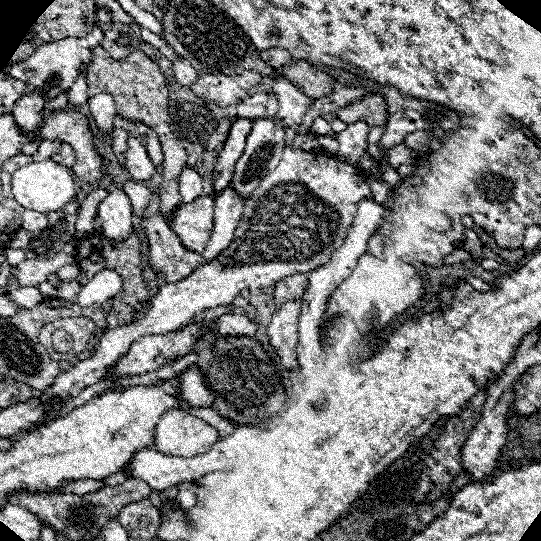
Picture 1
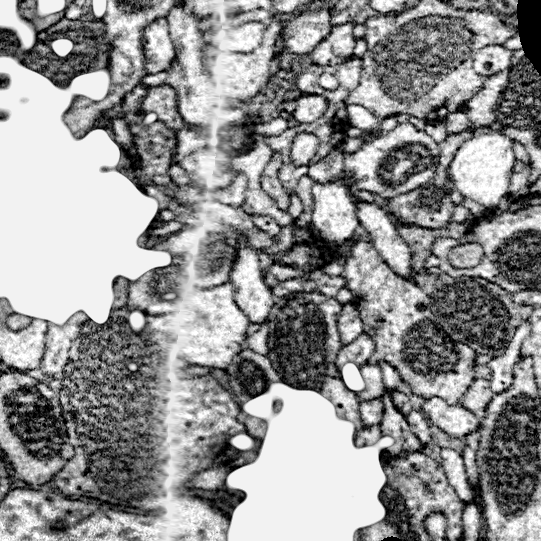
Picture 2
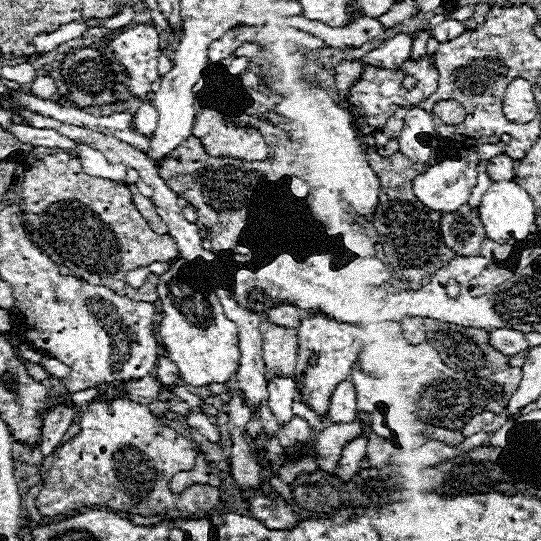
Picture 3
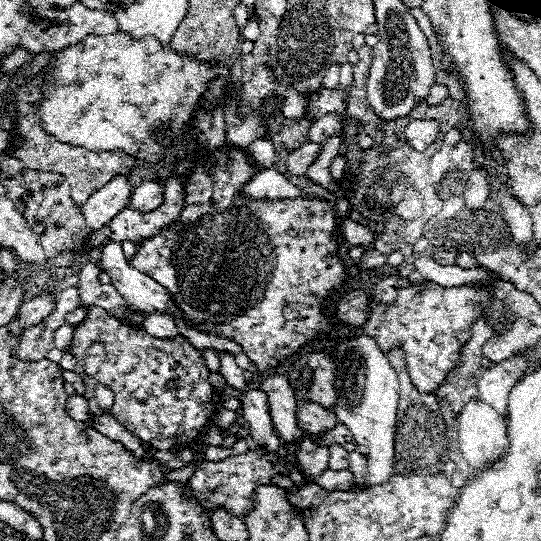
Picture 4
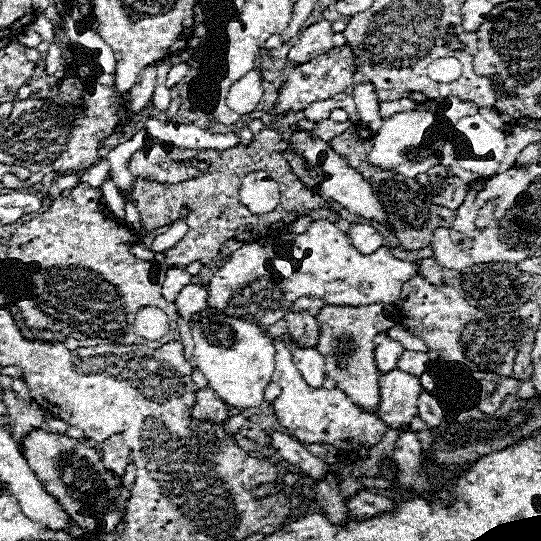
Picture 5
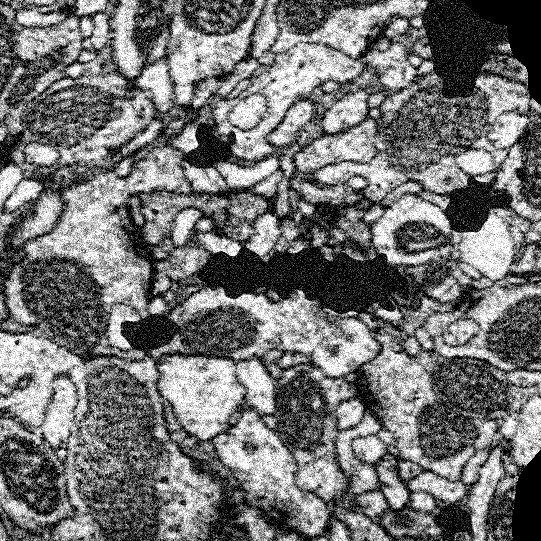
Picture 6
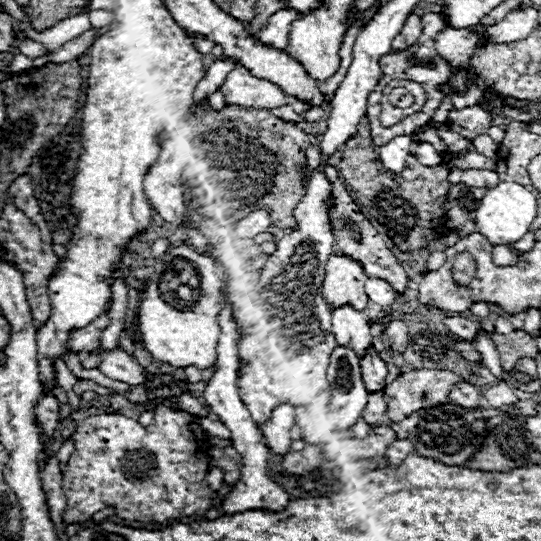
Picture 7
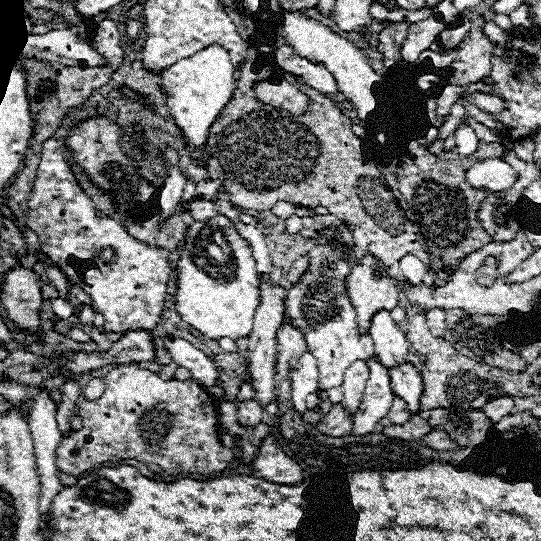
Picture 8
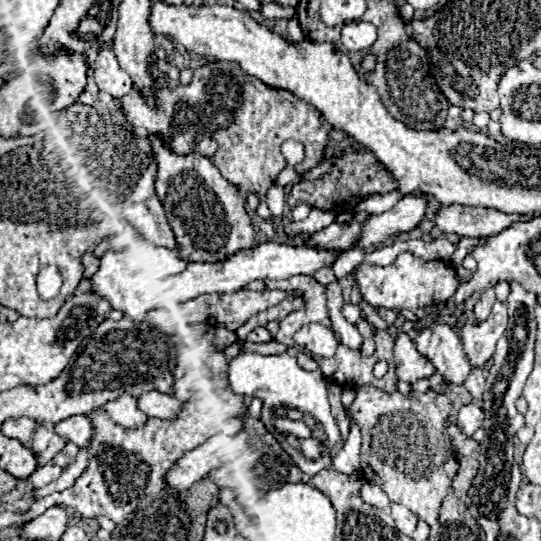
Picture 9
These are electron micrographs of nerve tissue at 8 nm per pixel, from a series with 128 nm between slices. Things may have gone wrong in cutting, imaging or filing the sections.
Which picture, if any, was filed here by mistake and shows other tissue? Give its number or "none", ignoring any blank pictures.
4

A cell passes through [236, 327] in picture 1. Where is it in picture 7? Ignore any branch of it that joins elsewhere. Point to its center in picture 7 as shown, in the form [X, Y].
[257, 222]

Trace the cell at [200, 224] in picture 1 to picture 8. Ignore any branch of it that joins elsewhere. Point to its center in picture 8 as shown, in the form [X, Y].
[368, 293]

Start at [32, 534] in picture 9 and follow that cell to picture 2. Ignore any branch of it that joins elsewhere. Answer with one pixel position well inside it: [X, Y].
[455, 420]

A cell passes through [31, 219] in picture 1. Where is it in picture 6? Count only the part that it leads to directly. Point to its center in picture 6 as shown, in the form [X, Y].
[409, 210]

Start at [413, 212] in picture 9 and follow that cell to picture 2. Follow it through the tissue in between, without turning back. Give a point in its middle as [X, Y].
[160, 53]

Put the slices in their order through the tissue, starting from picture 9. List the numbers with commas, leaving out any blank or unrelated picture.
9, 2, 6, 5, 3, 8, 7, 1

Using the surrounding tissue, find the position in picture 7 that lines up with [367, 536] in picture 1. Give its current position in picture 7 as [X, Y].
[42, 106]

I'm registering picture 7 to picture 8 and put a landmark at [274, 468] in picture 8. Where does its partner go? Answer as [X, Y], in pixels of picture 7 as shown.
[260, 502]

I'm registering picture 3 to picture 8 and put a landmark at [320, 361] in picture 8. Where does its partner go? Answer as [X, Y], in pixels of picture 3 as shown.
[297, 393]

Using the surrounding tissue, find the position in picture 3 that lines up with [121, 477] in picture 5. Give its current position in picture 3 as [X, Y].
[64, 424]

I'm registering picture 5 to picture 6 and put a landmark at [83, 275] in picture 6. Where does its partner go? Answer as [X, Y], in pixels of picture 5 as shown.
[98, 285]

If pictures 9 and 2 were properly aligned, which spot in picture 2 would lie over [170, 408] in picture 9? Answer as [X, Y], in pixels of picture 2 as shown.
[354, 303]

